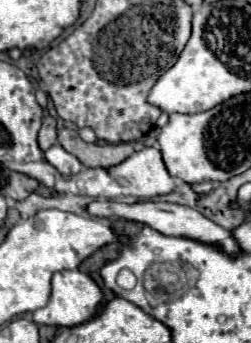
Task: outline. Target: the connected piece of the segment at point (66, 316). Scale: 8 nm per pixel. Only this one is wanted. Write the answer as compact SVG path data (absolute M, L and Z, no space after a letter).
M79 269L73 271L57 271L51 279L51 297L49 303L43 309L37 309L33 313L33 321L37 325L57 325L57 327L73 327L73 325L81 325L85 321L89 321L99 305L101 305L103 293L97 287L97 283L87 275L81 273Z

